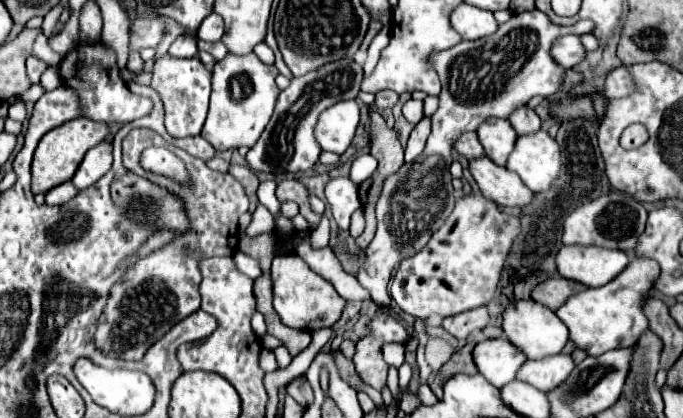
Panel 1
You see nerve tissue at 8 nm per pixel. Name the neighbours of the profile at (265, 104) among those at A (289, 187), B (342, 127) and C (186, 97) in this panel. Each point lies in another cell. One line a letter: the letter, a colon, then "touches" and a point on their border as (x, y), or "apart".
A: apart
B: apart
C: touches (208, 101)

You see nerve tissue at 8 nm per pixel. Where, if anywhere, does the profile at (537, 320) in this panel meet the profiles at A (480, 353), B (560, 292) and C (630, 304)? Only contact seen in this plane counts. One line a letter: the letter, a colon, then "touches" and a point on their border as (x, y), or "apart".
A: touches (515, 346)
B: touches (543, 304)
C: touches (563, 324)

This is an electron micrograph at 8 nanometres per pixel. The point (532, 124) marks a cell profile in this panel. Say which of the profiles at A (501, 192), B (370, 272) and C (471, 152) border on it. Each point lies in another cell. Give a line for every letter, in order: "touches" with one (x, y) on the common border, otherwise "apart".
A: apart
B: touches (515, 109)
C: apart

